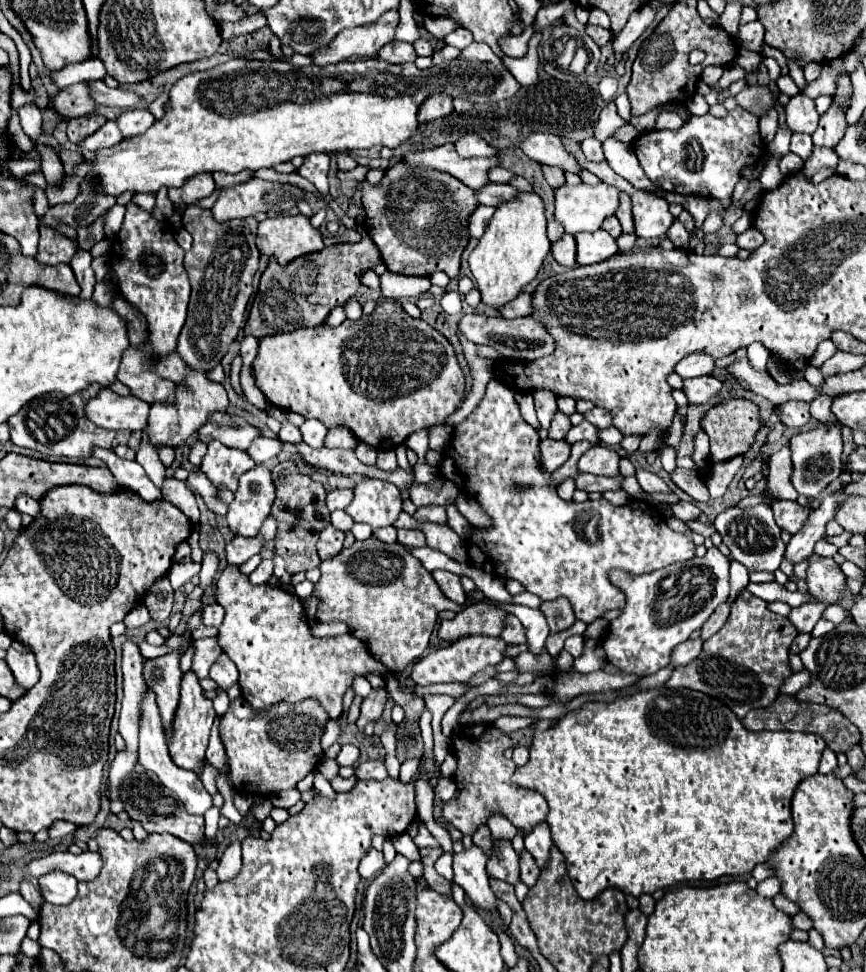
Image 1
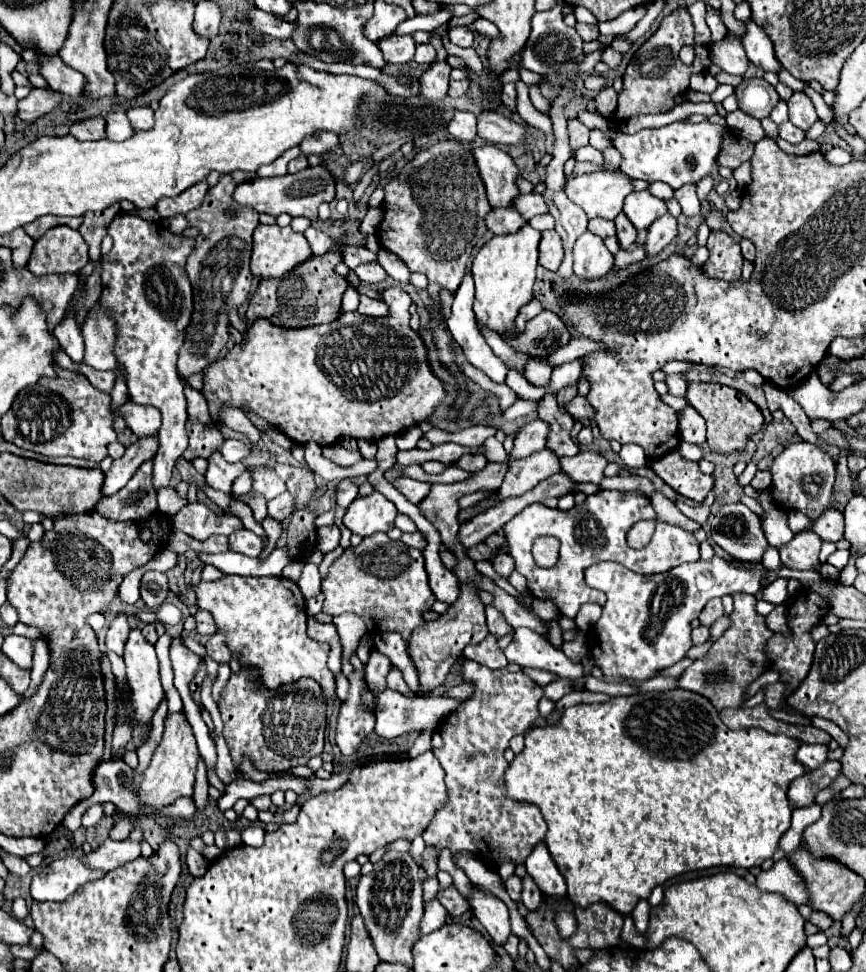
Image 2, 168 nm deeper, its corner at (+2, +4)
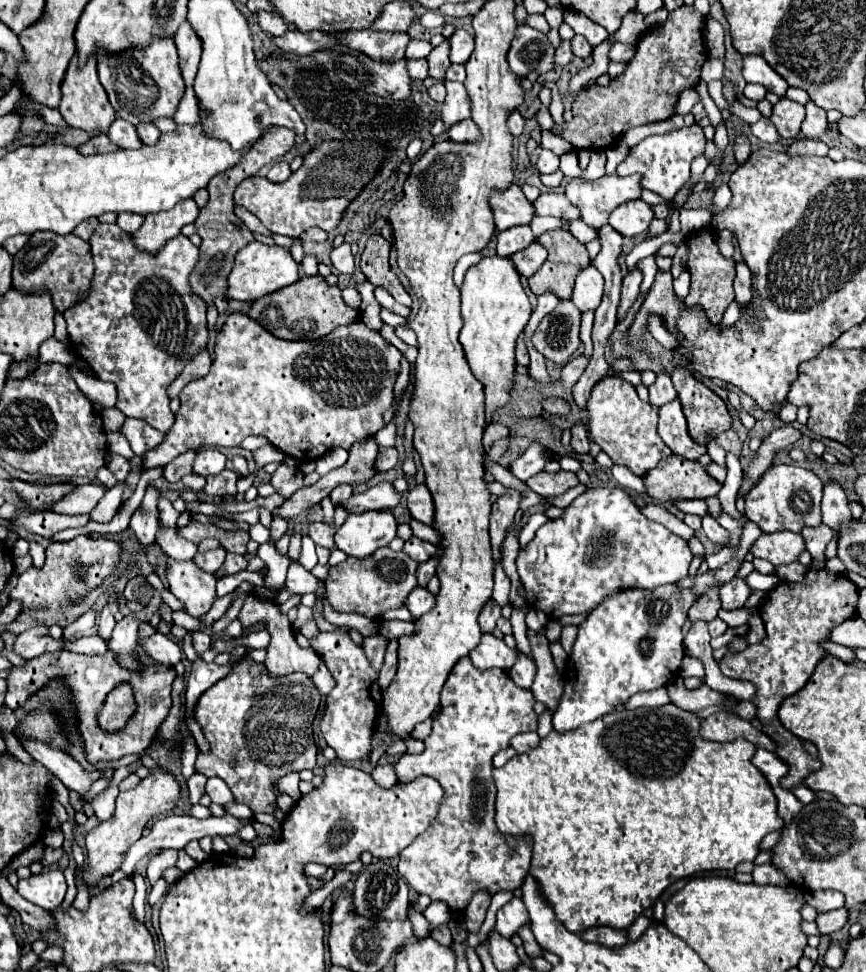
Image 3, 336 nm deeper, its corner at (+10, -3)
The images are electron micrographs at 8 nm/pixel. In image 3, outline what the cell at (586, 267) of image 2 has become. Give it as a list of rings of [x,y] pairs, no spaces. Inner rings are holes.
[[[590,264],[584,270],[580,270],[580,274],[576,276],[576,284],[570,300],[576,304],[580,312],[596,310],[602,298],[602,286],[604,286],[602,274],[594,264]]]

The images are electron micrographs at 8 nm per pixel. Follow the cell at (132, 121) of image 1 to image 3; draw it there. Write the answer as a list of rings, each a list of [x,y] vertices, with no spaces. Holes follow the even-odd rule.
[[[138,124],[136,126],[136,132],[138,132],[138,136],[140,136],[140,140],[144,142],[144,144],[156,144],[158,142],[158,136],[160,136],[160,130],[154,126],[154,124]]]

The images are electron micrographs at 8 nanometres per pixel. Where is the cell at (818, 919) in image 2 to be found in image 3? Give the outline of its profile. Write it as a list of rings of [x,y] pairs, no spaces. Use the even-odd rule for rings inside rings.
[[[838,908],[826,914],[818,914],[816,918],[816,926],[820,930],[820,934],[832,934],[836,930],[840,930],[848,920],[848,910],[846,908]]]

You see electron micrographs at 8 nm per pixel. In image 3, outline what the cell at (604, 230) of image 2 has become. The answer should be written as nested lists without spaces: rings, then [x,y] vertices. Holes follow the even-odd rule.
[[[572,220],[570,232],[572,232],[572,236],[576,236],[582,244],[588,244],[588,242],[592,242],[592,240],[598,238],[598,230],[592,228],[592,226],[588,226],[588,224],[584,224],[584,222],[580,222],[580,220]]]

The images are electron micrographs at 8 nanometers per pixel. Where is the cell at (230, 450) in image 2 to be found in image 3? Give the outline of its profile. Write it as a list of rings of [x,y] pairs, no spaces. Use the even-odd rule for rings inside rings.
[[[216,448],[200,450],[194,460],[194,474],[210,476],[210,474],[220,474],[224,468],[226,468],[226,456]]]

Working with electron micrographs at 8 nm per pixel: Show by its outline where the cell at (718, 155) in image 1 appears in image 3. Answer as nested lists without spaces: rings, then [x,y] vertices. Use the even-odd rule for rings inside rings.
[[[698,124],[678,128],[678,130],[670,130],[668,134],[648,136],[638,146],[630,148],[626,160],[618,164],[616,172],[618,172],[618,176],[640,174],[642,176],[642,180],[640,180],[642,188],[648,188],[648,190],[660,194],[664,200],[672,200],[676,196],[676,192],[688,182],[690,164],[696,158],[696,154],[704,152],[704,146],[706,146],[704,130]]]

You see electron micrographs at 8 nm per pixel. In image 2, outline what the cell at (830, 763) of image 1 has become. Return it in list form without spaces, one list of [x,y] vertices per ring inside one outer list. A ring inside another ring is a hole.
[[[800,745],[796,751],[796,761],[806,769],[816,769],[826,761],[828,747],[826,745]]]

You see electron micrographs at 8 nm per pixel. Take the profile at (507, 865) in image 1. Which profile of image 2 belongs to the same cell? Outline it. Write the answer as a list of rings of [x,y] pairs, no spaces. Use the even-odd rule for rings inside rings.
[[[512,875],[512,877],[506,881],[506,891],[508,891],[508,895],[512,897],[512,901],[520,901],[520,893],[522,893],[522,881],[520,881],[516,875]]]

